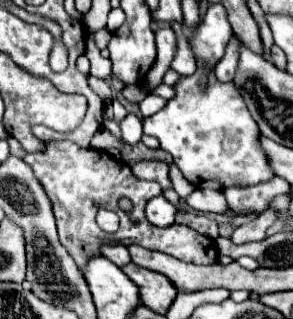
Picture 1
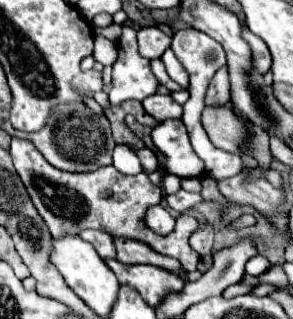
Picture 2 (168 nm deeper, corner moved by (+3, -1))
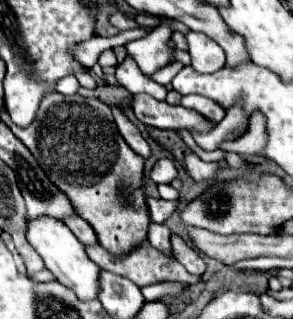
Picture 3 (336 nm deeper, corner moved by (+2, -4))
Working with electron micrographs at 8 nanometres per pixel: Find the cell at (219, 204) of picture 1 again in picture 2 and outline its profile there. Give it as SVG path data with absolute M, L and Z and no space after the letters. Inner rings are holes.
M179 190L179 192L175 192L175 194L171 194L171 196L165 196L165 202L167 202L167 206L171 208L171 210L175 210L175 212L185 212L185 210L189 210L191 206L195 206L197 202L201 202L203 198L201 198L201 194L195 194L195 192L185 192L185 190Z

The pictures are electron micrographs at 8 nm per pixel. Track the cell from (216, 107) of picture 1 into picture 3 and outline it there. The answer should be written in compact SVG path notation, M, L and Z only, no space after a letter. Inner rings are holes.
M168 157L160 159L148 173L148 179L154 183L172 183L176 177L178 177L178 171L174 165L174 159L168 159Z

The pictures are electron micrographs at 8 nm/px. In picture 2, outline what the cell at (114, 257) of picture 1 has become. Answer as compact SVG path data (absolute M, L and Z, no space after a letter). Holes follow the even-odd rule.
M83 230L79 236L83 240L87 240L89 244L93 244L93 248L97 250L97 254L101 258L115 258L113 238L107 232L101 232L101 230Z

